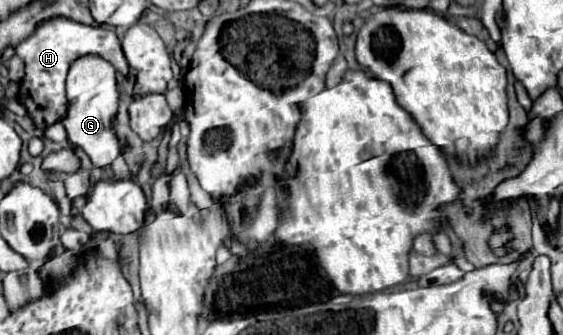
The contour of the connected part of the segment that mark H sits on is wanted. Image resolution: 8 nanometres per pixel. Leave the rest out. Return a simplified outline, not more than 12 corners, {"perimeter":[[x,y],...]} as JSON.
{"perimeter":[[68,18],[42,22],[16,46],[26,76],[18,102],[46,130],[68,110],[70,64],[102,54],[130,66],[114,30]]}

